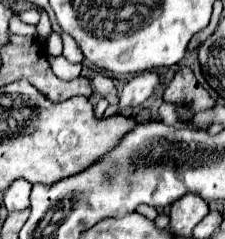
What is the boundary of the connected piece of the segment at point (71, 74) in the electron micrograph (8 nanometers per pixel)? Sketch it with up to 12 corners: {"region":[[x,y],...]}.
{"region":[[46,54],[54,74],[62,80],[80,76],[82,64],[68,62],[62,54]]}

